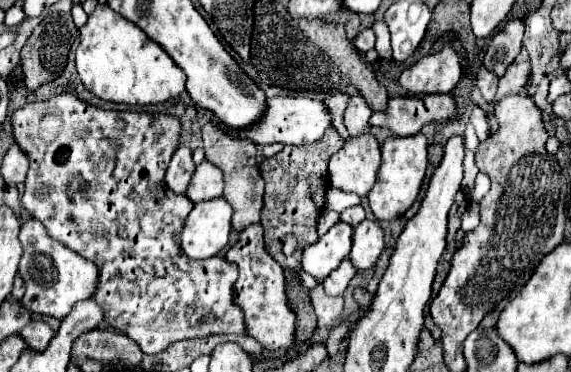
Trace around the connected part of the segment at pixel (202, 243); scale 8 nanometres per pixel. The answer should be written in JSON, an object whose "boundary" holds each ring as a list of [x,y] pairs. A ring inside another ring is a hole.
{"boundary":[[[211,199],[197,203],[189,213],[179,247],[191,259],[207,259],[217,255],[231,233],[231,205],[223,199]]]}

